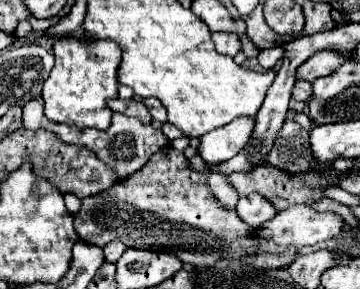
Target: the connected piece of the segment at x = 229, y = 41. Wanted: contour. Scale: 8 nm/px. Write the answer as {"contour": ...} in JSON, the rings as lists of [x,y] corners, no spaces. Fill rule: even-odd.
{"contour":[[[214,32],[212,34],[212,40],[216,44],[216,50],[220,54],[228,54],[228,56],[236,56],[242,46],[240,46],[240,38],[232,36],[232,34],[224,34],[224,32]]]}

